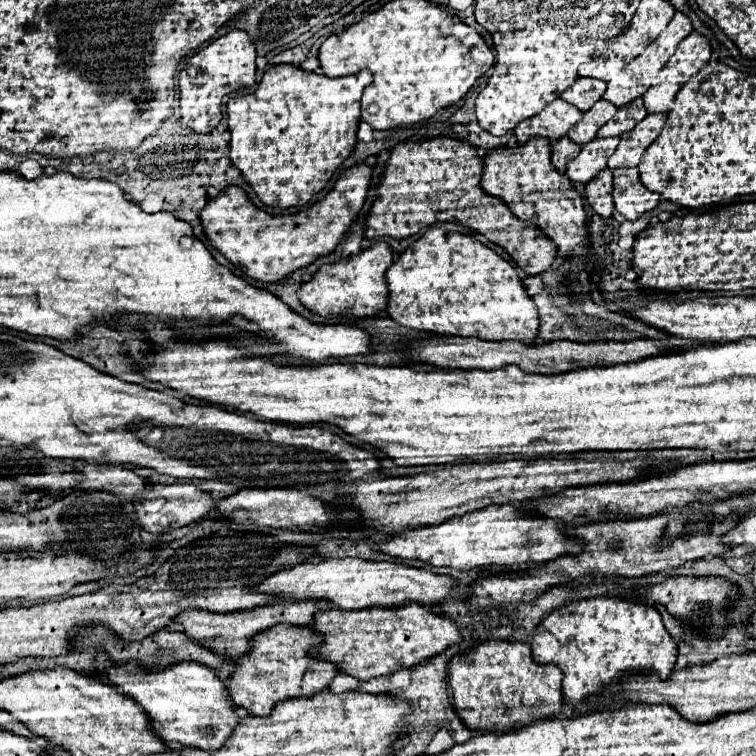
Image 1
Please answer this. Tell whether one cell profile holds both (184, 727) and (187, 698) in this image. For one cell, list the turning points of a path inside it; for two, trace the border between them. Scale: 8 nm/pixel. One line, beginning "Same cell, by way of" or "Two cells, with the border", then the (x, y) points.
Same cell, by way of (187, 715)

